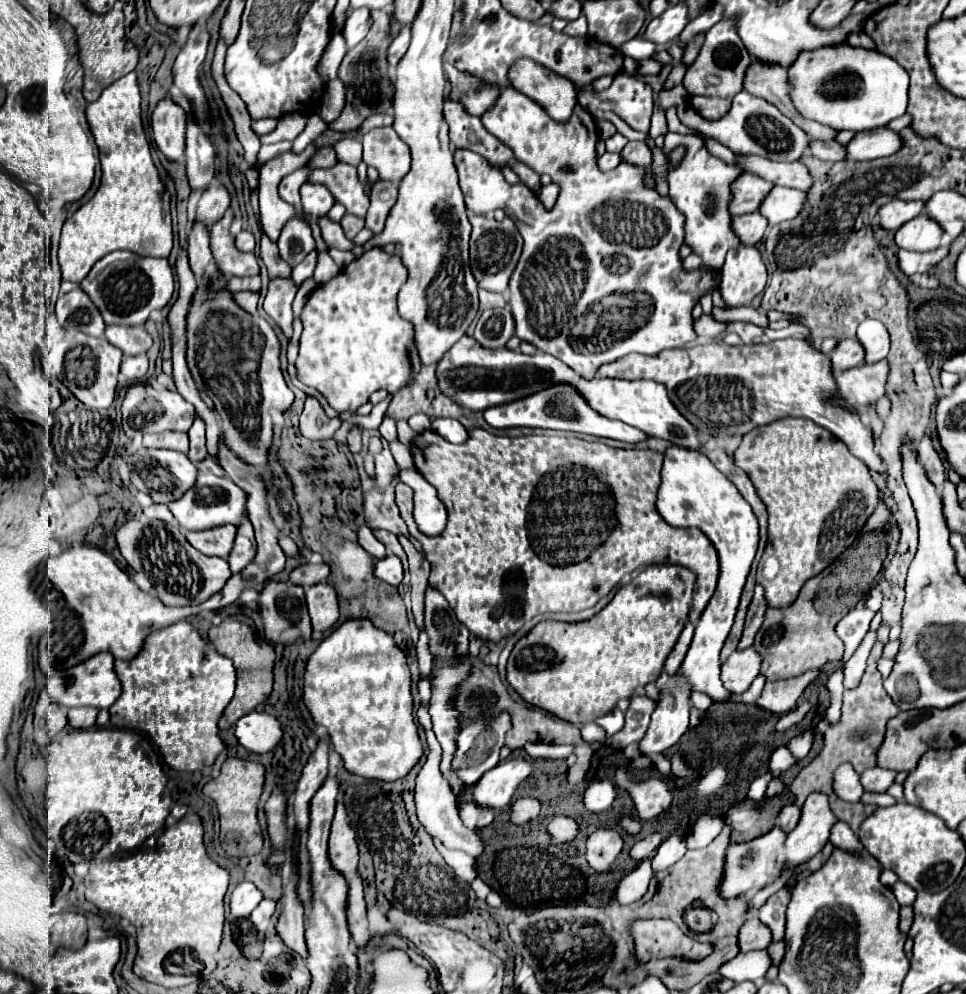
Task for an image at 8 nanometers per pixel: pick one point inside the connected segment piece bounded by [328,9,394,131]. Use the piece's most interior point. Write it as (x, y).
(365, 72)

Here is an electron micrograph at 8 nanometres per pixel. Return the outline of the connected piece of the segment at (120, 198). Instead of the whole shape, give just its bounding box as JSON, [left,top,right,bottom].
[58,73,172,283]

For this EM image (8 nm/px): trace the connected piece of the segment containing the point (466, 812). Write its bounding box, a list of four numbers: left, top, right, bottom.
[458,803,494,829]

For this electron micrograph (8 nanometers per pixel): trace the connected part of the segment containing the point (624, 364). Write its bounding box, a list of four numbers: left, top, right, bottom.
[598,339,882,471]

